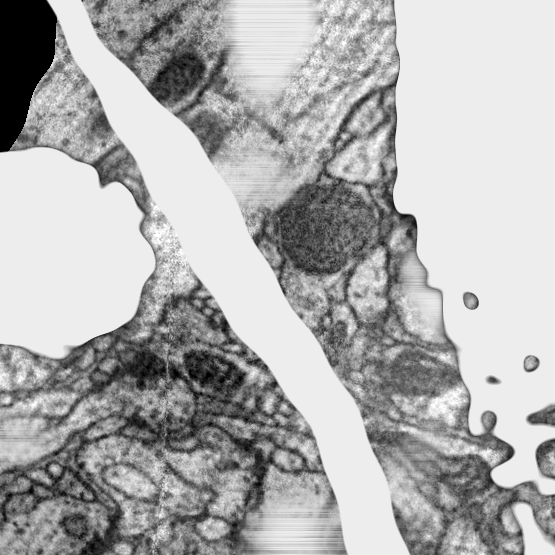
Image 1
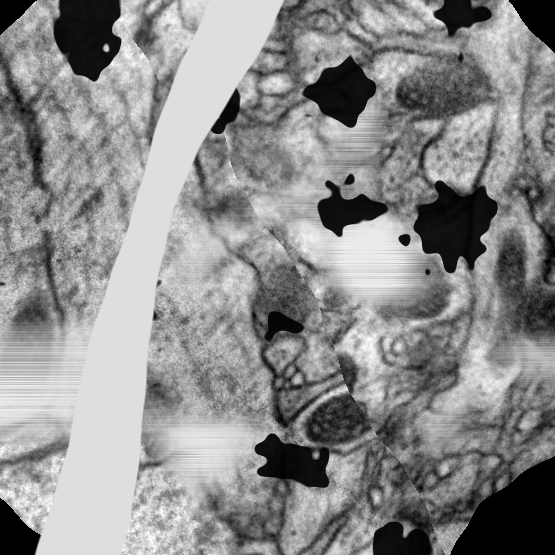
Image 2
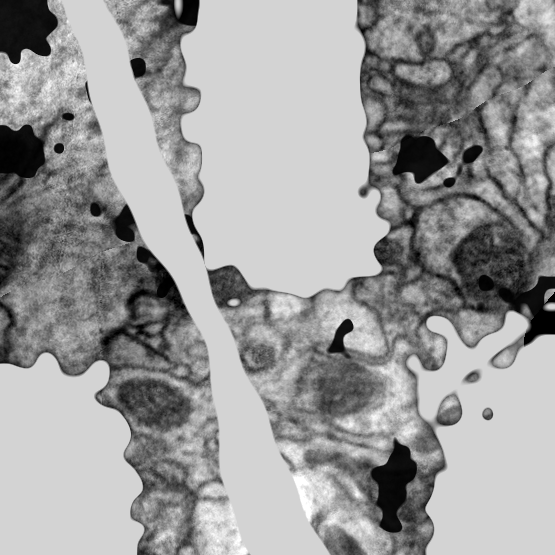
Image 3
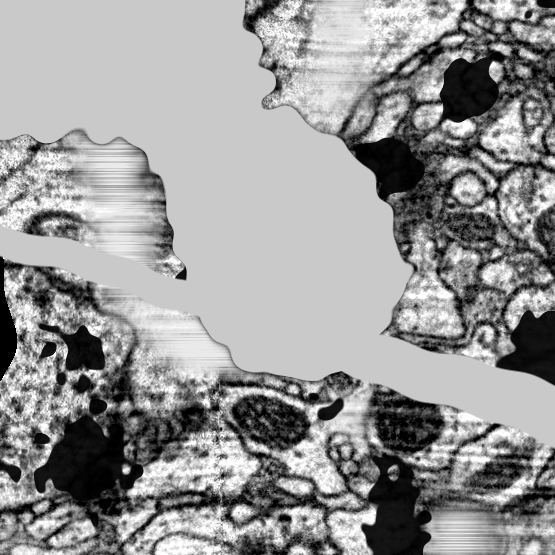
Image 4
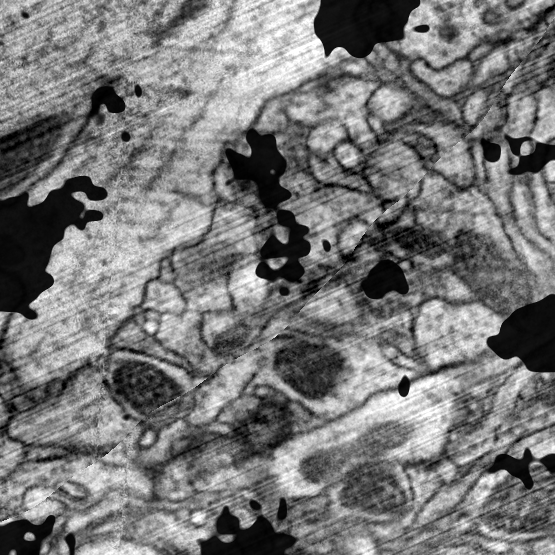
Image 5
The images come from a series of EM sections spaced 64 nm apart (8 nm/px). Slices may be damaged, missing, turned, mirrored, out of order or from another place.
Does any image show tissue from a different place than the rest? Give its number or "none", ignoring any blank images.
none

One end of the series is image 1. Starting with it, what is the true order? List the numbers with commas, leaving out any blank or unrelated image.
1, 3, 4, 2, 5

